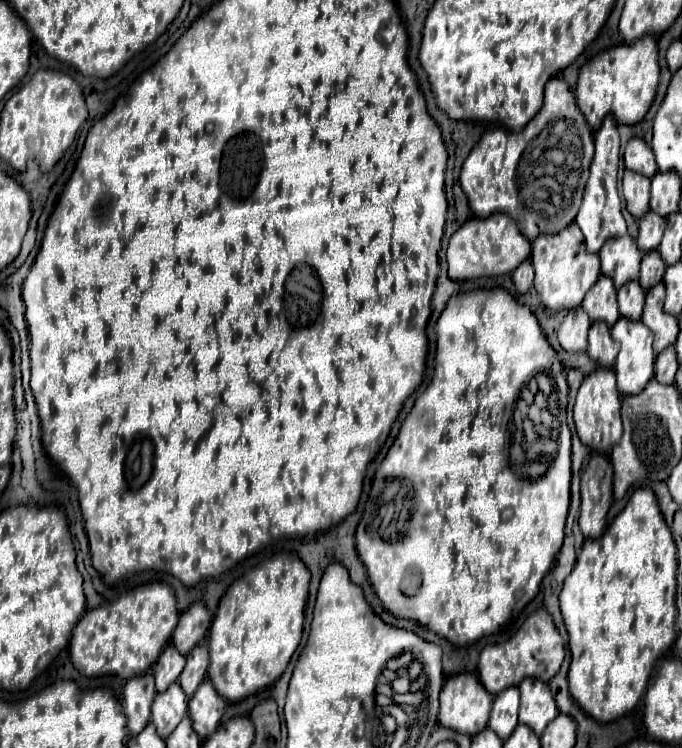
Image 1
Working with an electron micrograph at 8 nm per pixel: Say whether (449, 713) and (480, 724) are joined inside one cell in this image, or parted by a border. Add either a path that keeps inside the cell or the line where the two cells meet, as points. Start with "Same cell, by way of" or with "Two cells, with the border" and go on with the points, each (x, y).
Same cell, by way of (459, 719), (477, 715)

